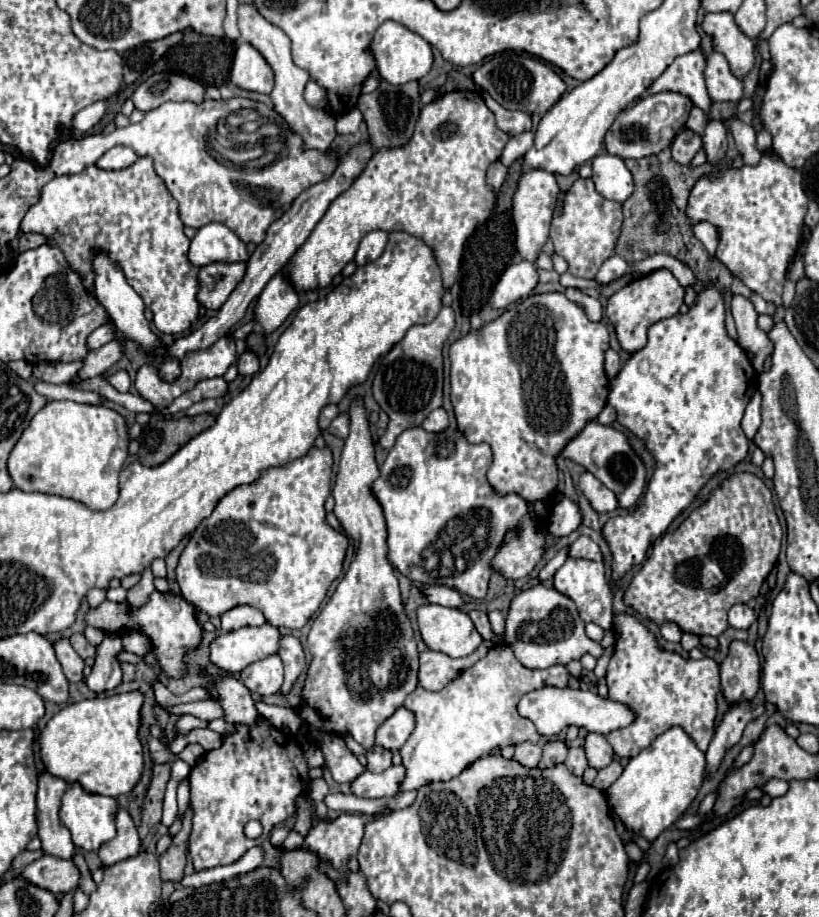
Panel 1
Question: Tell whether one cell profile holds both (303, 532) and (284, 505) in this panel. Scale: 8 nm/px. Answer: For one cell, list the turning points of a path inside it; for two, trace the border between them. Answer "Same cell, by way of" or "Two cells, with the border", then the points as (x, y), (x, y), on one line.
Same cell, by way of (307, 522), (292, 507)

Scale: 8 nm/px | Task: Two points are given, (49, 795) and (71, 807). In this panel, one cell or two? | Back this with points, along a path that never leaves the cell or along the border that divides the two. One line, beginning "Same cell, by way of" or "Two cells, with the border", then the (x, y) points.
Two cells, with the border (69, 784), (61, 800), (60, 819), (62, 820), (62, 825), (65, 825), (70, 830), (76, 851)

